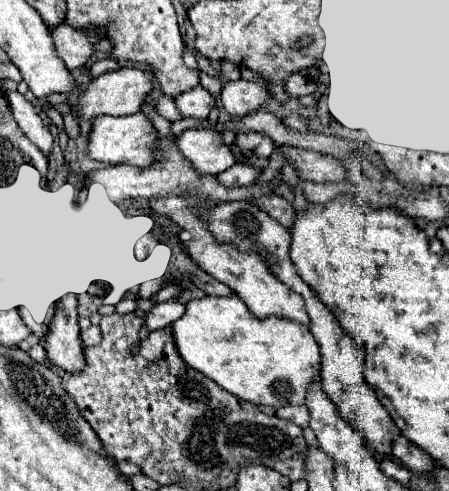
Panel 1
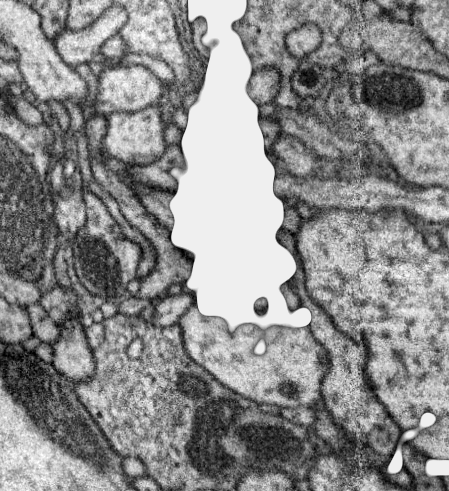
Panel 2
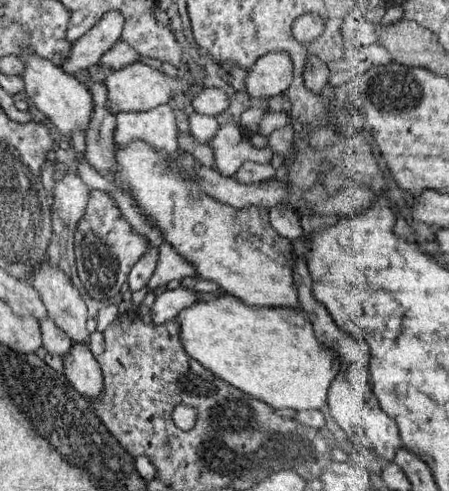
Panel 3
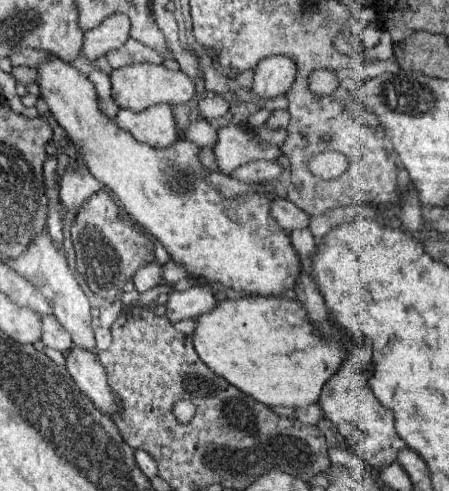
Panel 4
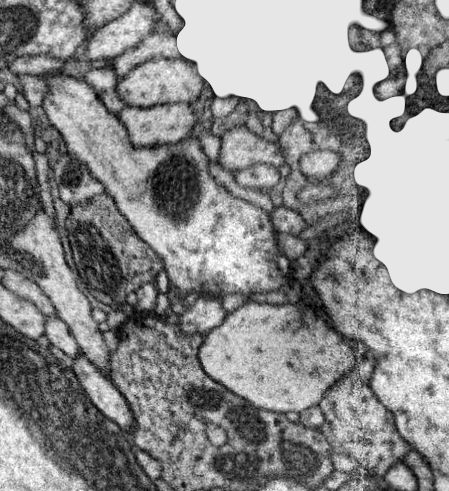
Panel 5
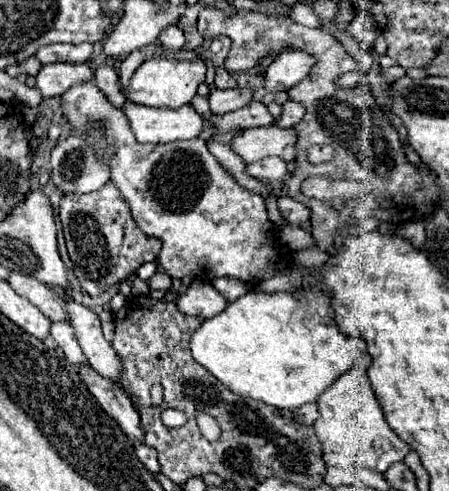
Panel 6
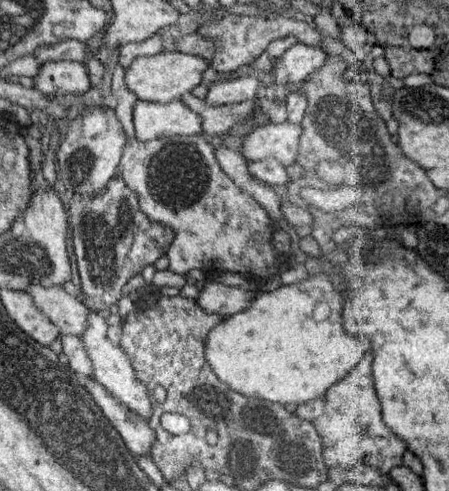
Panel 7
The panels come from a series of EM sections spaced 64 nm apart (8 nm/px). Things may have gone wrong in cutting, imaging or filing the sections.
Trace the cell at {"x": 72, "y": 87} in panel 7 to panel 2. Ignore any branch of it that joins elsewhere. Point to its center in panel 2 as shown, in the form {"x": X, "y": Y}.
{"x": 10, "y": 71}

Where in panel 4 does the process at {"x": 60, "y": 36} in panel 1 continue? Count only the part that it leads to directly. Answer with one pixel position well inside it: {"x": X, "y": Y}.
{"x": 99, "y": 42}

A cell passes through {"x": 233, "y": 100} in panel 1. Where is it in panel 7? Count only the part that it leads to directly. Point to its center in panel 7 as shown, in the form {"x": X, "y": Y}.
{"x": 297, "y": 66}

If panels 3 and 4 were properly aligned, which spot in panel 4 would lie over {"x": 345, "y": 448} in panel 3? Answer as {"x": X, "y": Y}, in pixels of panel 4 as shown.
{"x": 341, "y": 446}

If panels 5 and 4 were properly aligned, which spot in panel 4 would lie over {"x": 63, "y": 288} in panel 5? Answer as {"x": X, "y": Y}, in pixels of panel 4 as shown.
{"x": 64, "y": 290}

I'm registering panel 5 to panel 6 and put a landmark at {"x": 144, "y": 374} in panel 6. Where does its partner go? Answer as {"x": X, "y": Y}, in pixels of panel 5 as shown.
{"x": 150, "y": 385}

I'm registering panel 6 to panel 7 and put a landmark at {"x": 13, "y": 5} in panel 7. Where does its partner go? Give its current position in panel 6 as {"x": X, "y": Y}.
{"x": 25, "y": 5}

